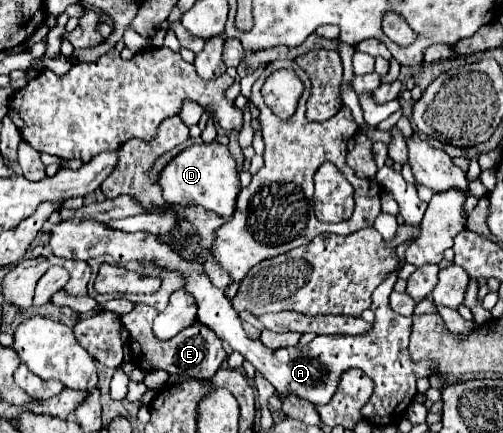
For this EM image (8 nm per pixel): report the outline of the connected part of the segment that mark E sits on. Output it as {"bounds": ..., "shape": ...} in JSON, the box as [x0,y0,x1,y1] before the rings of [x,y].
{"bounds":[125,304,227,382],"shape":[[[135,304],[135,308],[129,314],[125,314],[125,326],[129,330],[129,348],[131,348],[131,358],[133,358],[135,366],[139,366],[145,372],[165,370],[171,376],[185,376],[185,378],[209,382],[227,356],[223,350],[223,342],[215,336],[215,332],[211,328],[207,328],[199,322],[195,322],[191,328],[185,328],[183,332],[179,332],[177,336],[173,336],[169,340],[157,340],[151,332],[155,312],[157,310],[153,306]]]}

